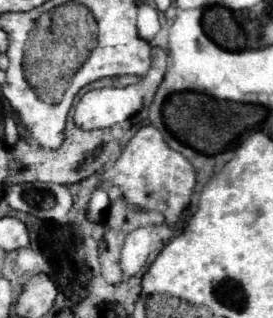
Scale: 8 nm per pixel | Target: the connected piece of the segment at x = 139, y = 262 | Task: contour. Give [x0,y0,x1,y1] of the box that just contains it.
[121,228,153,276]

